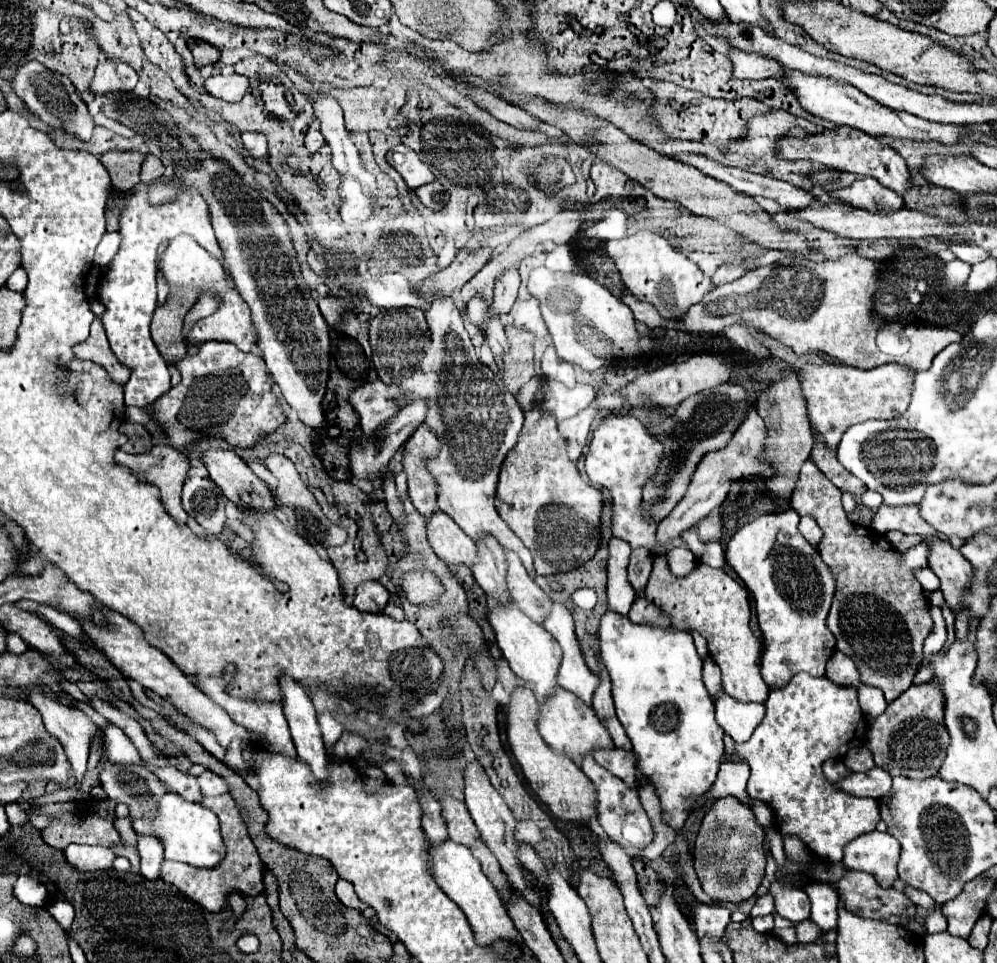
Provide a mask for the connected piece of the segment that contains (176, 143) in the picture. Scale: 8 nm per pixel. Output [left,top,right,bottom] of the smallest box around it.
[102,93,340,437]

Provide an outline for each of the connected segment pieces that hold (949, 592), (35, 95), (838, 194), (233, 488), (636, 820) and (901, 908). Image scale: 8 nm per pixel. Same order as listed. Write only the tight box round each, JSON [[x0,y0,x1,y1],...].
[[924,535,970,611],[12,61,94,141],[828,177,904,213],[202,449,276,511],[582,753,654,853],[830,869,916,919]]

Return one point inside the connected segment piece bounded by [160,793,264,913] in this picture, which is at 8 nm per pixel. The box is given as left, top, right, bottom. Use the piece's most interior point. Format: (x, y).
(241, 869)

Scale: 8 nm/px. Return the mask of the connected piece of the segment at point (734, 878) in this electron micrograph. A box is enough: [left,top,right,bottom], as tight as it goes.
[694,797,764,905]

